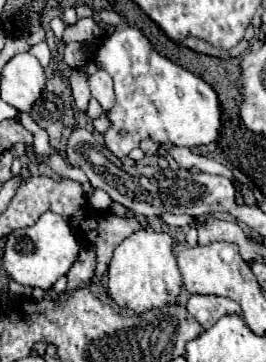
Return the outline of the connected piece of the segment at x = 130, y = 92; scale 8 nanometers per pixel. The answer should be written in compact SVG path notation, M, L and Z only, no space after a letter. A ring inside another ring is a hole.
M116 27L112 35L100 41L92 61L114 79L116 103L108 111L110 129L104 133L104 143L116 157L126 157L142 139L152 139L158 145L198 147L218 137L220 105L214 89L160 55L136 27ZM120 131L126 131L126 137L118 137Z

